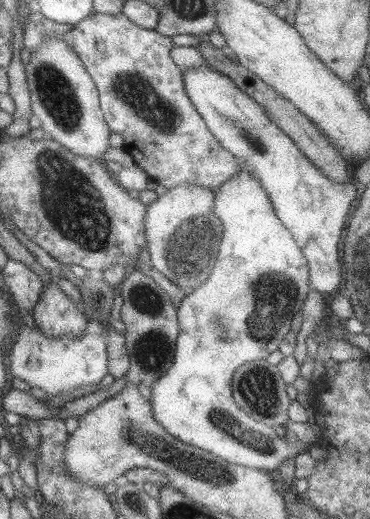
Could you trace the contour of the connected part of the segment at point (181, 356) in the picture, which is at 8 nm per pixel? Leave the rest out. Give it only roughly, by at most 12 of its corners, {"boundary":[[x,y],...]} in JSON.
{"boundary":[[243,166],[150,386],[176,440],[274,475],[311,444],[252,420],[238,366],[278,349],[307,261]]}

